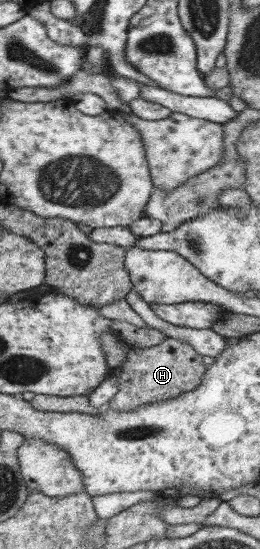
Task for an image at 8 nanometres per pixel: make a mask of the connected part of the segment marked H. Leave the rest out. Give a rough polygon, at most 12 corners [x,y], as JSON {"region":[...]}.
{"region":[[182,340],[128,345],[106,372],[112,409],[166,401],[196,389],[206,369]]}

